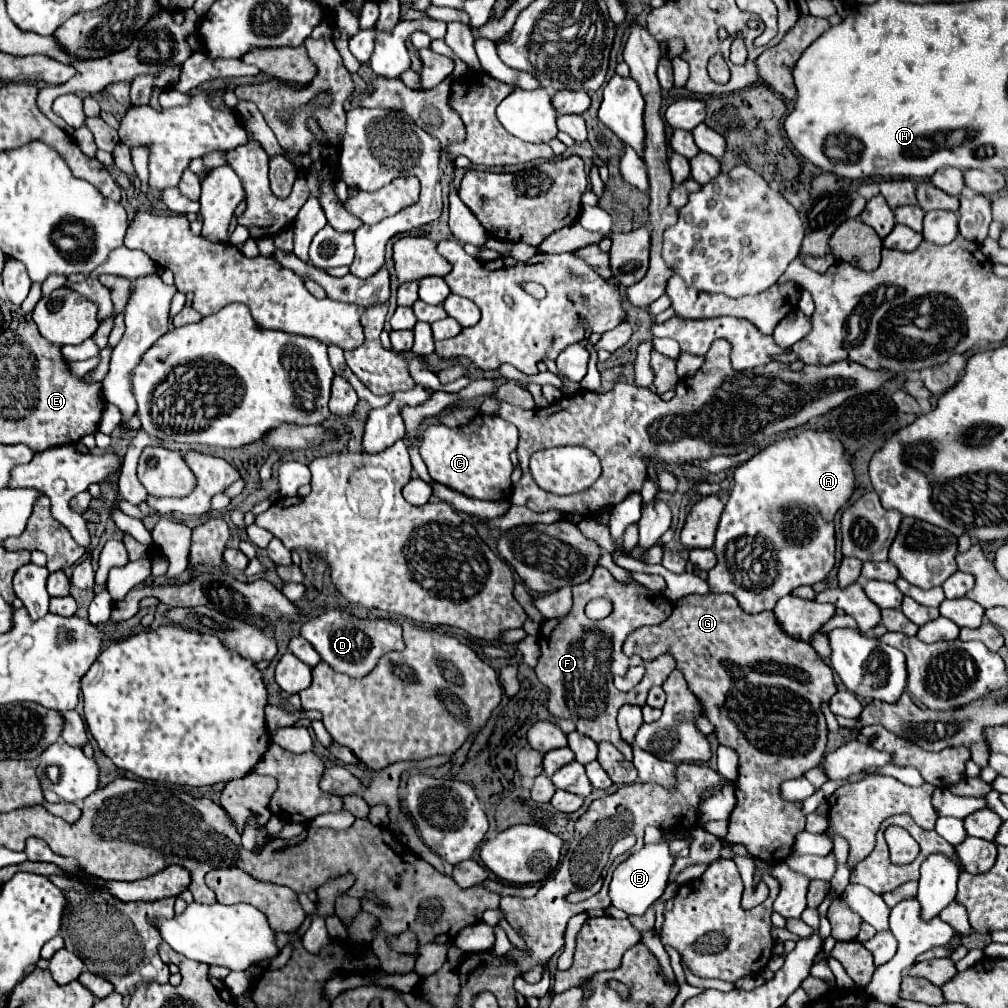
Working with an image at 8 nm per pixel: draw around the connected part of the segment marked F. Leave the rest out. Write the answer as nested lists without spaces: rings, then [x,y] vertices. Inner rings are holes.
[[[595,568],[591,580],[573,586],[573,608],[569,616],[561,620],[545,620],[539,632],[541,658],[535,666],[535,674],[549,688],[549,712],[555,718],[571,718],[579,734],[589,736],[595,742],[611,742],[627,760],[631,760],[631,744],[619,736],[617,710],[623,704],[645,704],[647,690],[651,686],[661,686],[667,680],[667,676],[675,670],[675,660],[671,656],[661,656],[653,662],[643,662],[645,676],[629,692],[619,692],[613,686],[613,672],[625,672],[629,666],[629,658],[623,654],[625,638],[641,626],[661,624],[665,618],[669,618],[671,610],[673,604],[665,596],[655,594],[637,582],[621,584],[605,568]],[[593,598],[609,598],[613,602],[613,612],[603,620],[589,620],[585,616],[585,606]]]

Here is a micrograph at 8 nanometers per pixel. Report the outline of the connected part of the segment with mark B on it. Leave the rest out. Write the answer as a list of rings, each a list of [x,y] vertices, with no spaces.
[[[663,834],[663,842],[661,844],[645,844],[639,852],[631,854],[625,862],[621,862],[615,872],[613,872],[613,880],[609,884],[609,898],[611,904],[627,914],[645,914],[645,910],[663,894],[665,886],[667,886],[667,878],[669,878],[669,870],[673,866],[673,858],[669,854],[669,840],[673,838],[683,838],[683,834]]]

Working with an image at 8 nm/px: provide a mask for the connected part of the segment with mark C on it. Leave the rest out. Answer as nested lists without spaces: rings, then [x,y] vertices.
[[[477,414],[471,422],[459,428],[431,424],[421,438],[419,454],[435,482],[453,488],[477,500],[509,500],[511,488],[511,452],[517,448],[517,428],[499,416]]]

